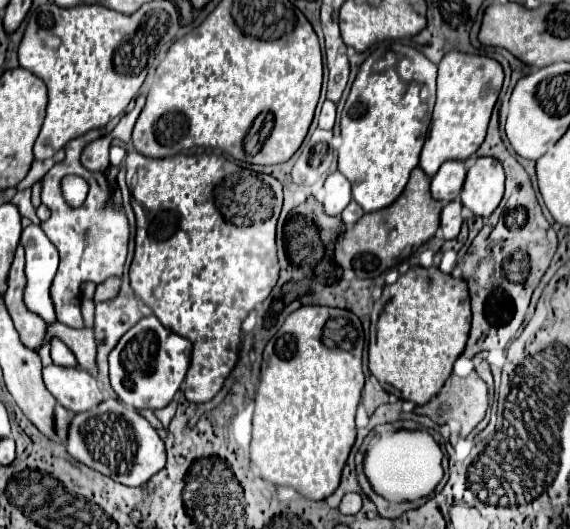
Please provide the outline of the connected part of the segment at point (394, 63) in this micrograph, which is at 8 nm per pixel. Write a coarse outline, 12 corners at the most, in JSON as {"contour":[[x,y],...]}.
{"contour":[[412,47],[360,65],[338,171],[366,213],[418,165],[436,65]]}

